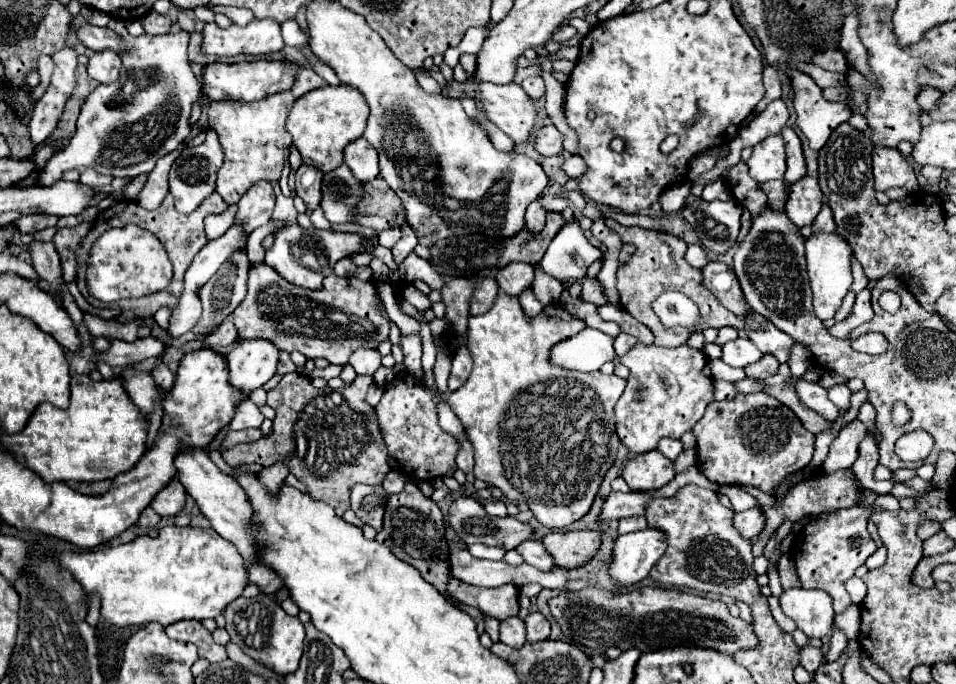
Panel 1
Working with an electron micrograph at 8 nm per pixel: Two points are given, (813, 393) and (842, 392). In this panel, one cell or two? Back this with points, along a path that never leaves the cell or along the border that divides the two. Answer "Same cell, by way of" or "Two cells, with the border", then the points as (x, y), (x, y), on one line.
Two cells, with the border (827, 389), (828, 398), (834, 404), (836, 404), (836, 406), (839, 408), (839, 411), (843, 412)

